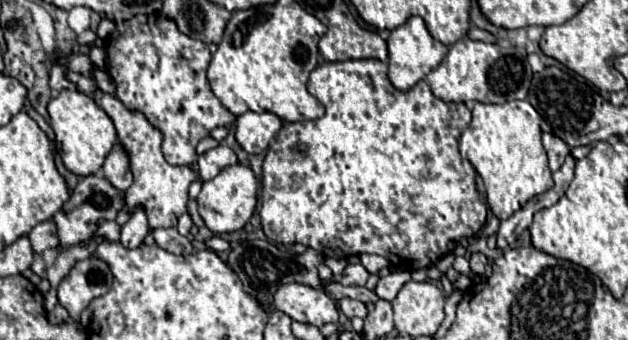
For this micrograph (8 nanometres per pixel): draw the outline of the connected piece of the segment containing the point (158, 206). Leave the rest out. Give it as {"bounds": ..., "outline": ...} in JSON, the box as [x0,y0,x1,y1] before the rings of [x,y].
{"bounds":[93,88,197,228],"outline":[[[99,88],[95,90],[93,100],[113,120],[113,124],[117,128],[117,136],[119,136],[123,148],[127,148],[127,154],[129,154],[129,160],[131,160],[131,172],[133,172],[135,182],[125,192],[123,210],[127,214],[133,214],[135,208],[143,208],[151,228],[177,226],[177,218],[187,212],[189,184],[197,180],[197,174],[191,169],[191,166],[171,166],[169,162],[165,162],[165,158],[161,154],[163,136],[161,136],[161,132],[157,128],[153,128],[147,122],[147,118],[141,112],[127,110],[115,96],[105,94]]]}

